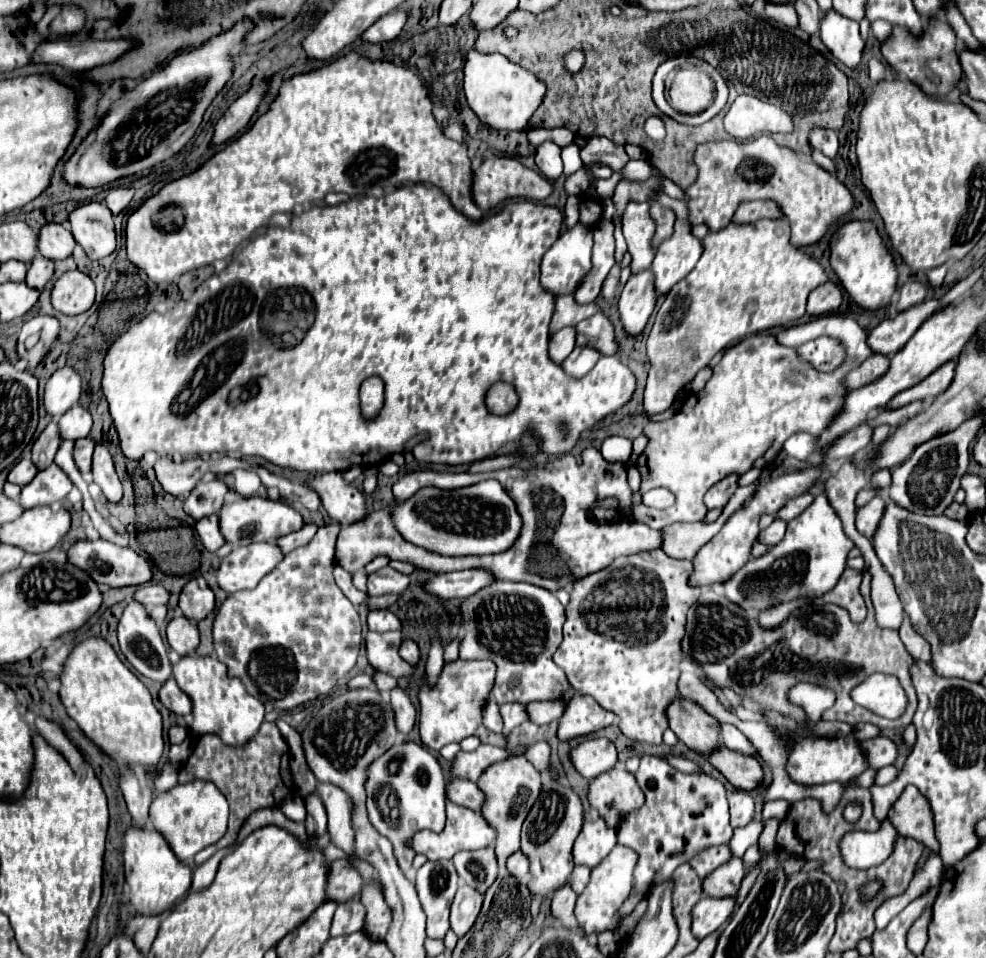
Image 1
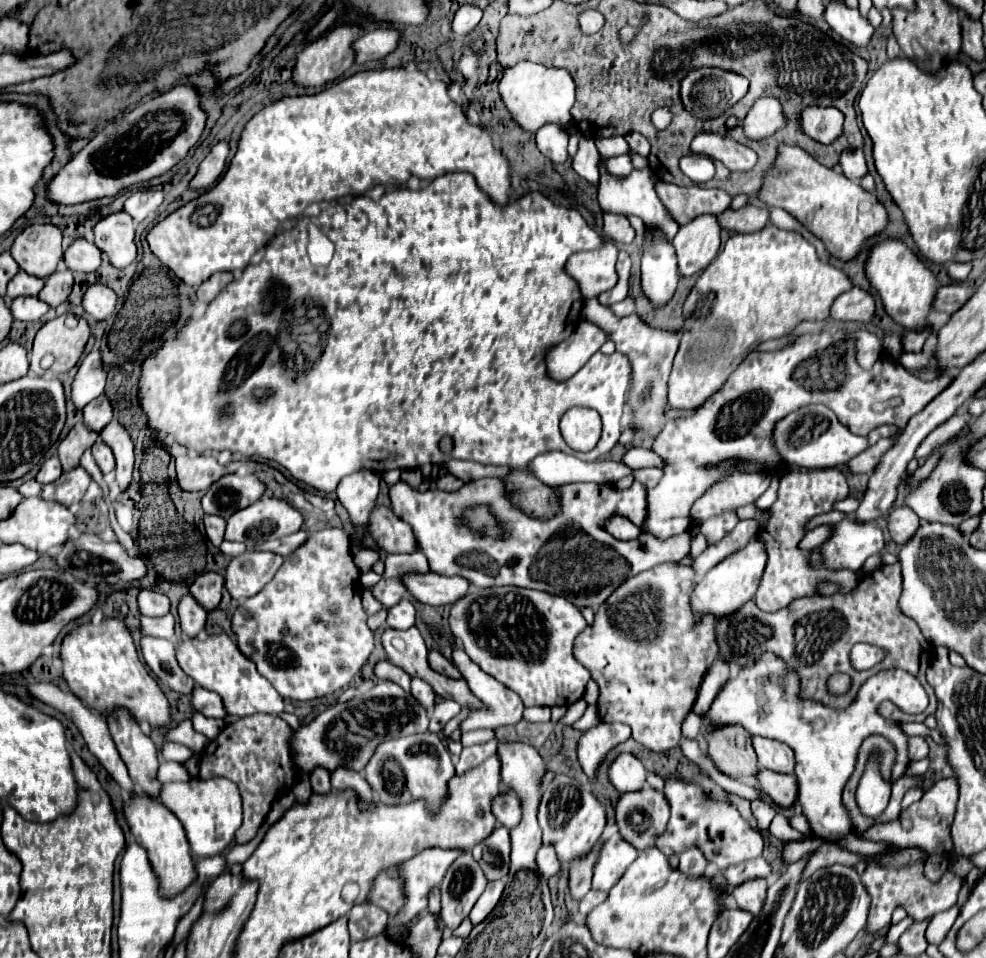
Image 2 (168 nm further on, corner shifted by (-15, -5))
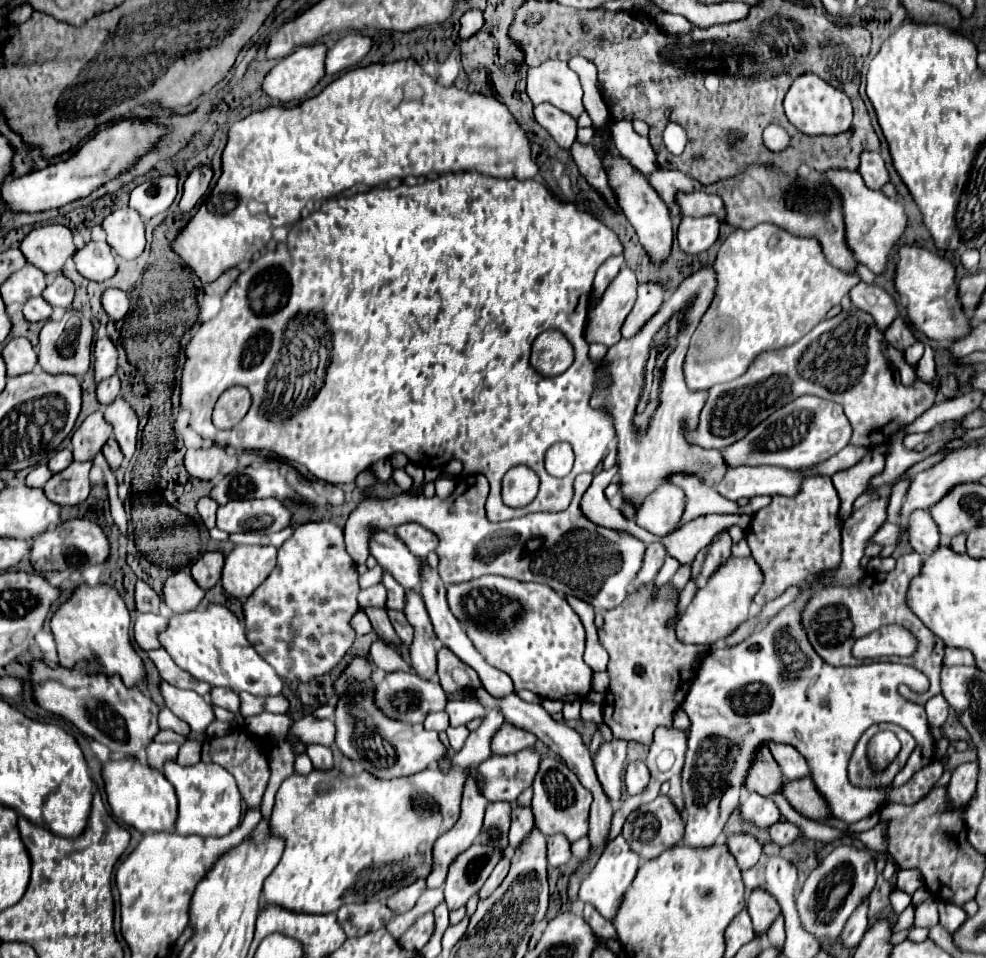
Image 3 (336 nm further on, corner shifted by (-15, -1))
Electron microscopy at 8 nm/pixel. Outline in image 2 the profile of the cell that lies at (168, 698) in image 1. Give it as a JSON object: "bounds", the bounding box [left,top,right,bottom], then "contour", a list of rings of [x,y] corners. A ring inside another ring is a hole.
{"bounds":[192,687,226,717],"contour":[[[196,687],[194,693],[192,693],[192,707],[196,711],[200,711],[202,715],[208,715],[208,717],[226,717],[226,711],[224,711],[224,703],[220,699],[220,695],[216,695],[214,691],[204,691],[202,687]]]}

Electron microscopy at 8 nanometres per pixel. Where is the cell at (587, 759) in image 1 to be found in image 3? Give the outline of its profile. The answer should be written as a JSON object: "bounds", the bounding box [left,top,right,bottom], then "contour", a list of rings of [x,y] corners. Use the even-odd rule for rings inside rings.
{"bounds":[624,761,650,795],"contour":[[[642,761],[628,763],[626,773],[624,773],[624,783],[626,783],[626,791],[630,795],[640,793],[648,785],[648,779],[650,779],[650,773],[648,773],[646,763],[642,763]]]}

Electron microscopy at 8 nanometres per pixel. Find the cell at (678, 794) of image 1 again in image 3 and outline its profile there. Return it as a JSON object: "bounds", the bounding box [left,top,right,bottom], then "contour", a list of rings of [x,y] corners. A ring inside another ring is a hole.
{"bounds":[726,833,762,869],"contour":[[[732,833],[726,837],[726,847],[732,853],[732,857],[736,859],[738,867],[750,869],[752,865],[756,865],[760,853],[762,853],[762,843],[750,835],[750,833]]]}

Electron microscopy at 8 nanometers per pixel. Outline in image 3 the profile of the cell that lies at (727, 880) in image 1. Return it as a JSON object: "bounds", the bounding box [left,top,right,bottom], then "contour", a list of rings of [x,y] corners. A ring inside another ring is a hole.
{"bounds":[748,887,780,935],"contour":[[[758,887],[748,895],[748,913],[752,917],[754,931],[762,935],[768,931],[770,923],[780,913],[780,905],[772,895],[768,895],[764,889]]]}

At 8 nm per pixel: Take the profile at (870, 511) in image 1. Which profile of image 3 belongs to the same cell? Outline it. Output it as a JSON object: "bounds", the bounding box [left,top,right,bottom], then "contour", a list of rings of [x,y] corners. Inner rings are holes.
{"bounds":[906,511,940,555],"contour":[[[914,511],[910,515],[906,539],[908,545],[920,555],[930,555],[940,545],[938,527],[928,511]]]}

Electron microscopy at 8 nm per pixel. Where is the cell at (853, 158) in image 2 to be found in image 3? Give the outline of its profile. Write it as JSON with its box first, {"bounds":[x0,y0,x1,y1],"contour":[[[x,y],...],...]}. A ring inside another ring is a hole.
{"bounds":[858,151,888,189],"contour":[[[864,151],[860,155],[860,167],[858,173],[862,175],[864,183],[872,189],[882,189],[884,183],[888,183],[888,171],[884,167],[884,159],[878,151]]]}

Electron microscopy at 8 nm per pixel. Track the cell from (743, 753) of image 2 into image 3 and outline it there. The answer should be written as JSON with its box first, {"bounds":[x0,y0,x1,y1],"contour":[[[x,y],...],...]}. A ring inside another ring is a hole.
{"bounds":[744,747,784,797],"contour":[[[760,747],[758,755],[752,759],[752,767],[748,769],[748,779],[744,781],[744,787],[748,791],[760,793],[764,797],[770,797],[772,793],[780,791],[784,779],[782,773],[774,761],[774,757],[770,755],[768,747]]]}

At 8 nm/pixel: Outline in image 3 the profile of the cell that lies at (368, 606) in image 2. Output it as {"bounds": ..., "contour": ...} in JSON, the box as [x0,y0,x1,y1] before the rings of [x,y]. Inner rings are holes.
{"bounds":[364,607,400,643],"contour":[[[366,607],[364,613],[368,615],[368,619],[372,621],[374,631],[376,631],[382,639],[392,641],[392,643],[400,643],[398,637],[396,637],[396,633],[394,633],[394,629],[392,629],[392,625],[390,625],[390,619],[388,619],[388,611],[386,611],[386,607]]]}

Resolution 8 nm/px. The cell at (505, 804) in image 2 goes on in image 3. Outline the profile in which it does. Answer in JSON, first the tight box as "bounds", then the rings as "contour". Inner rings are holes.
{"bounds":[510,807,534,847],"contour":[[[512,807],[512,825],[510,825],[510,845],[516,847],[522,839],[534,829],[534,815],[530,807]]]}

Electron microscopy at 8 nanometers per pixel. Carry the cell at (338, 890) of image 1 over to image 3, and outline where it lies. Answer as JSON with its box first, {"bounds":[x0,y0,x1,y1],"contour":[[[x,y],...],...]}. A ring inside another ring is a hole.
{"bounds":[386,879,426,913],"contour":[[[418,879],[416,883],[412,883],[412,885],[396,891],[396,893],[386,901],[386,905],[388,905],[394,913],[406,913],[406,911],[410,911],[410,909],[414,907],[414,903],[418,901],[418,897],[420,897],[420,893],[422,893],[424,889],[426,889],[426,881],[424,881],[424,879]]]}

